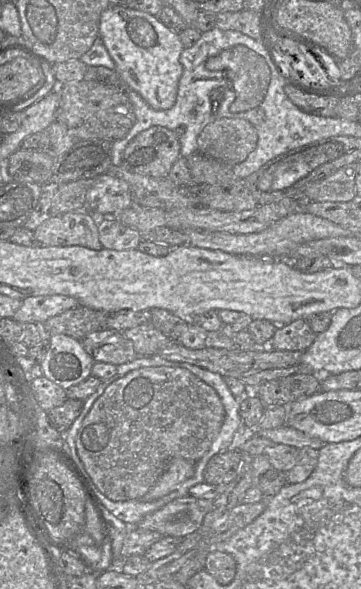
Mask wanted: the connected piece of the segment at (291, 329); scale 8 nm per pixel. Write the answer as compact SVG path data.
M298 319L286 325L277 325L269 346L273 350L304 352L312 345L316 335L305 319Z

